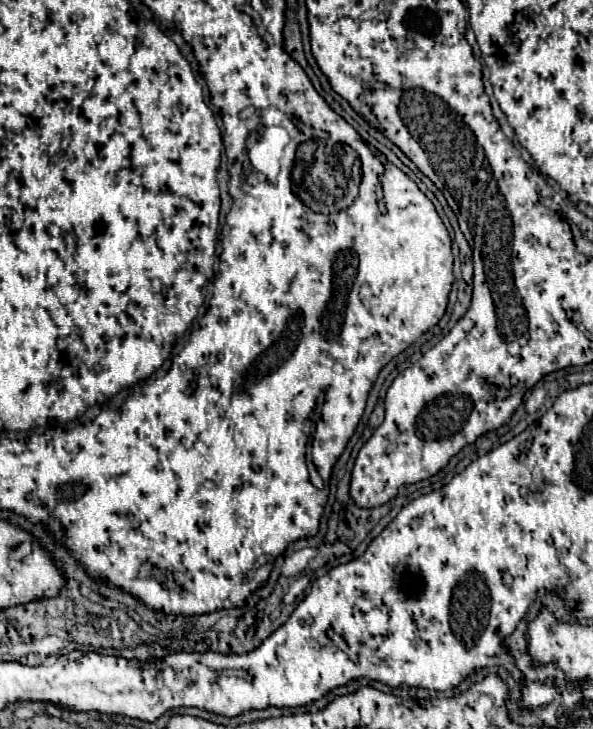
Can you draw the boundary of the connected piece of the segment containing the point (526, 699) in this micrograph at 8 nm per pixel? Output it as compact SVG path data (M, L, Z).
M526 682L524 688L526 690L522 692L520 704L526 706L526 708L540 708L540 706L552 702L558 696L554 686L546 686L546 684L540 684L540 682Z

